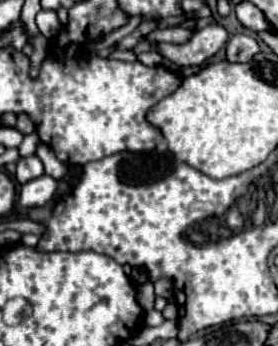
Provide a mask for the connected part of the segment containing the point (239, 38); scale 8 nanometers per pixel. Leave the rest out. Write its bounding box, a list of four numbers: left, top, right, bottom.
[226,34,260,62]

